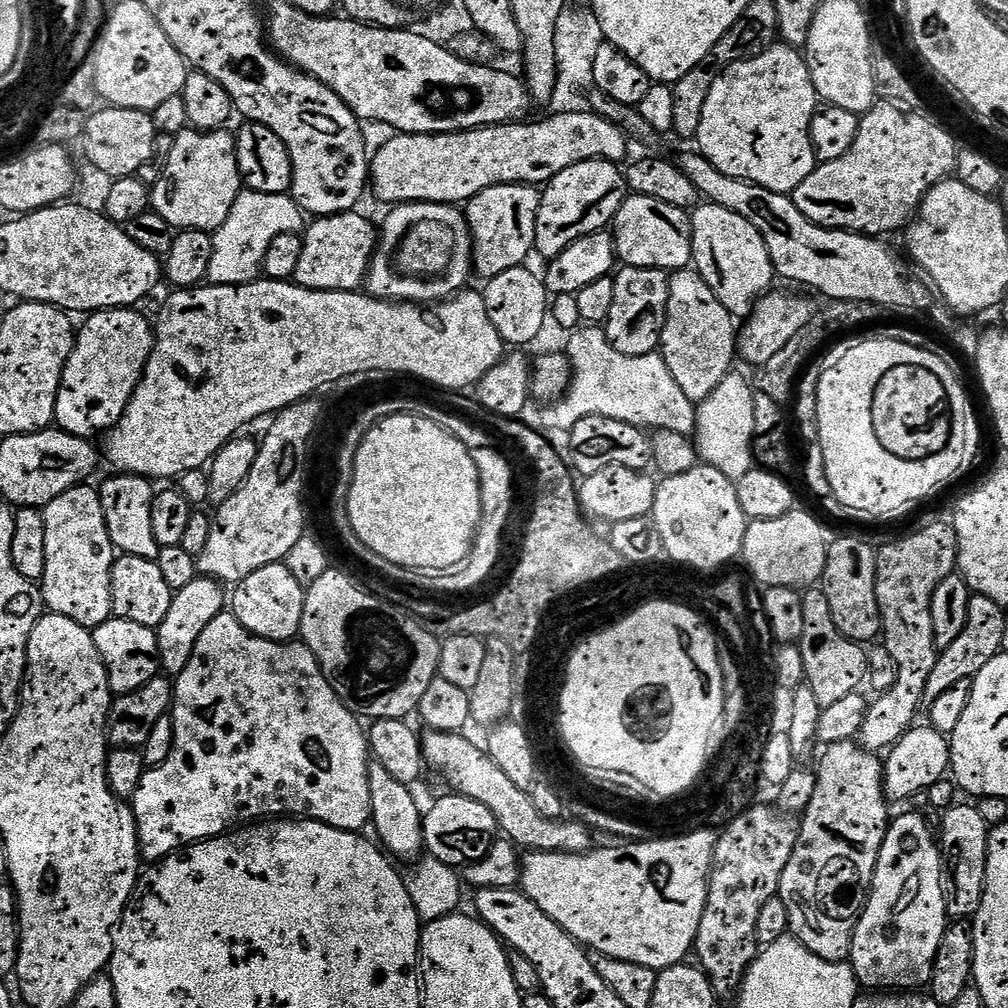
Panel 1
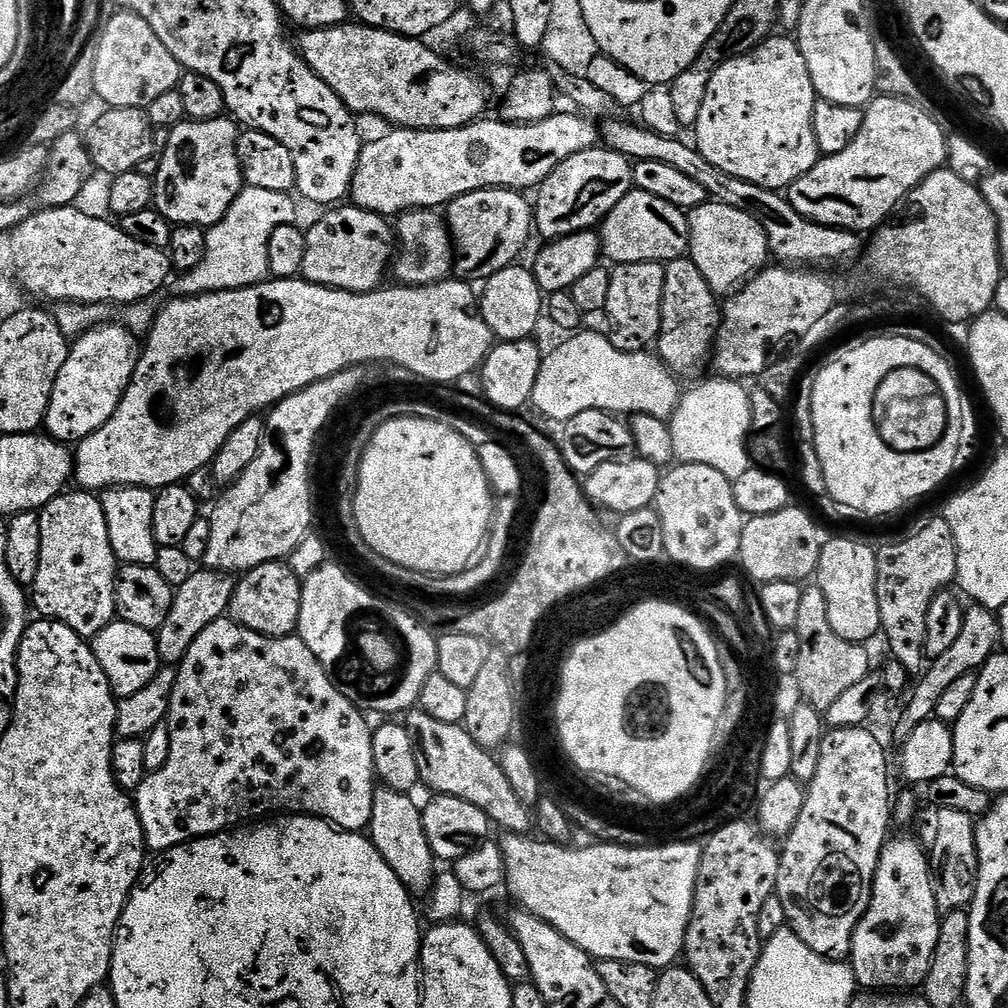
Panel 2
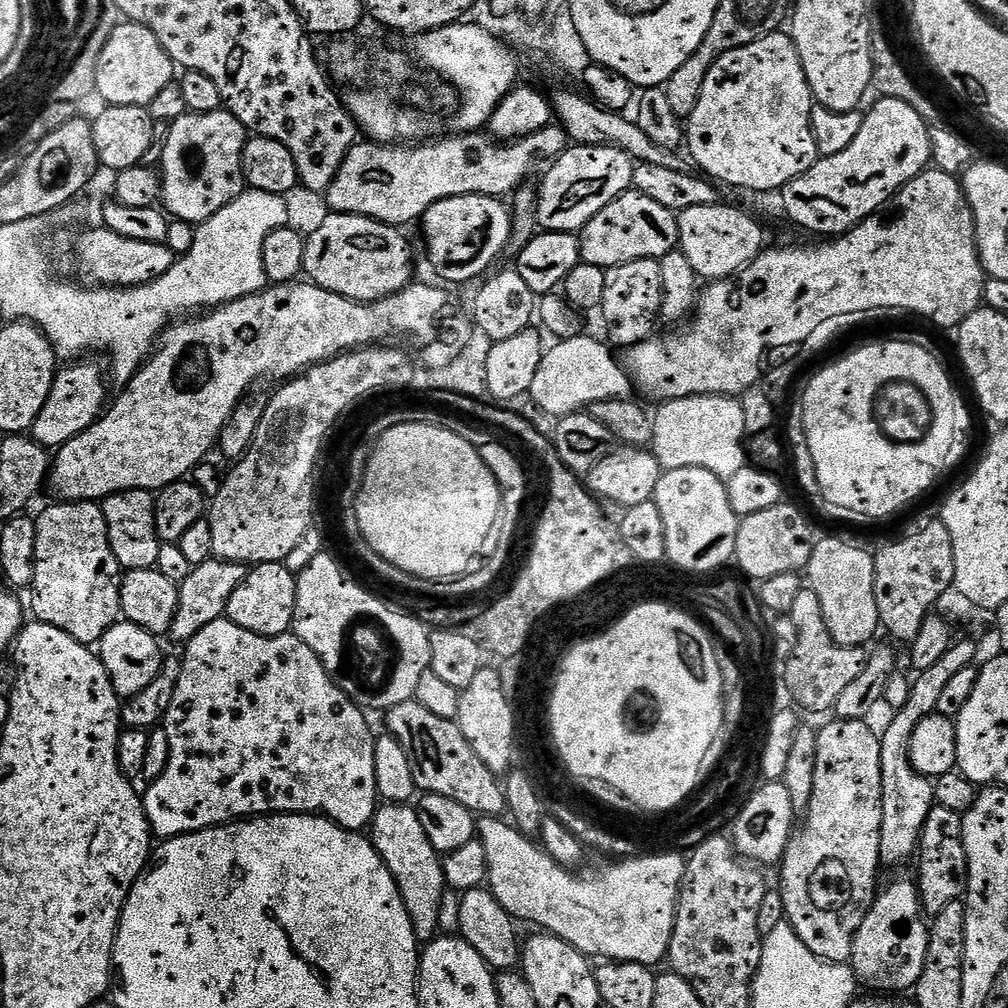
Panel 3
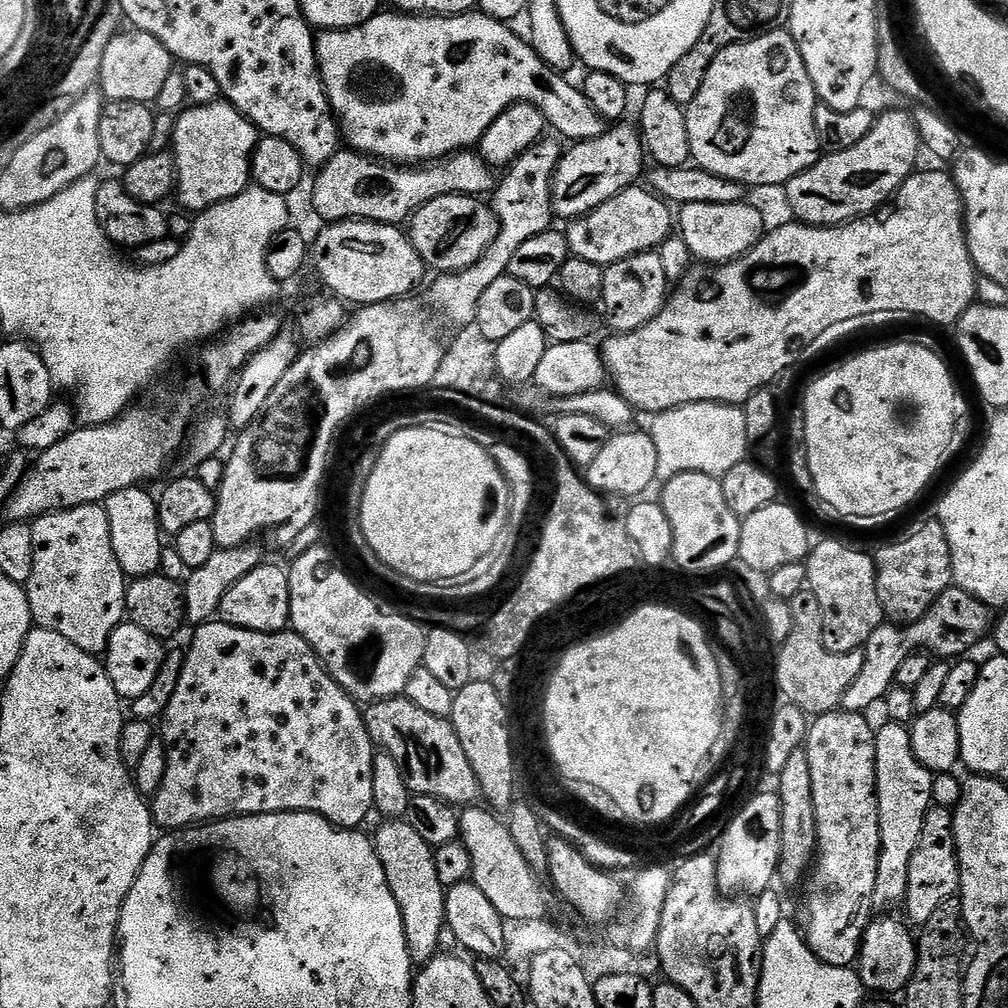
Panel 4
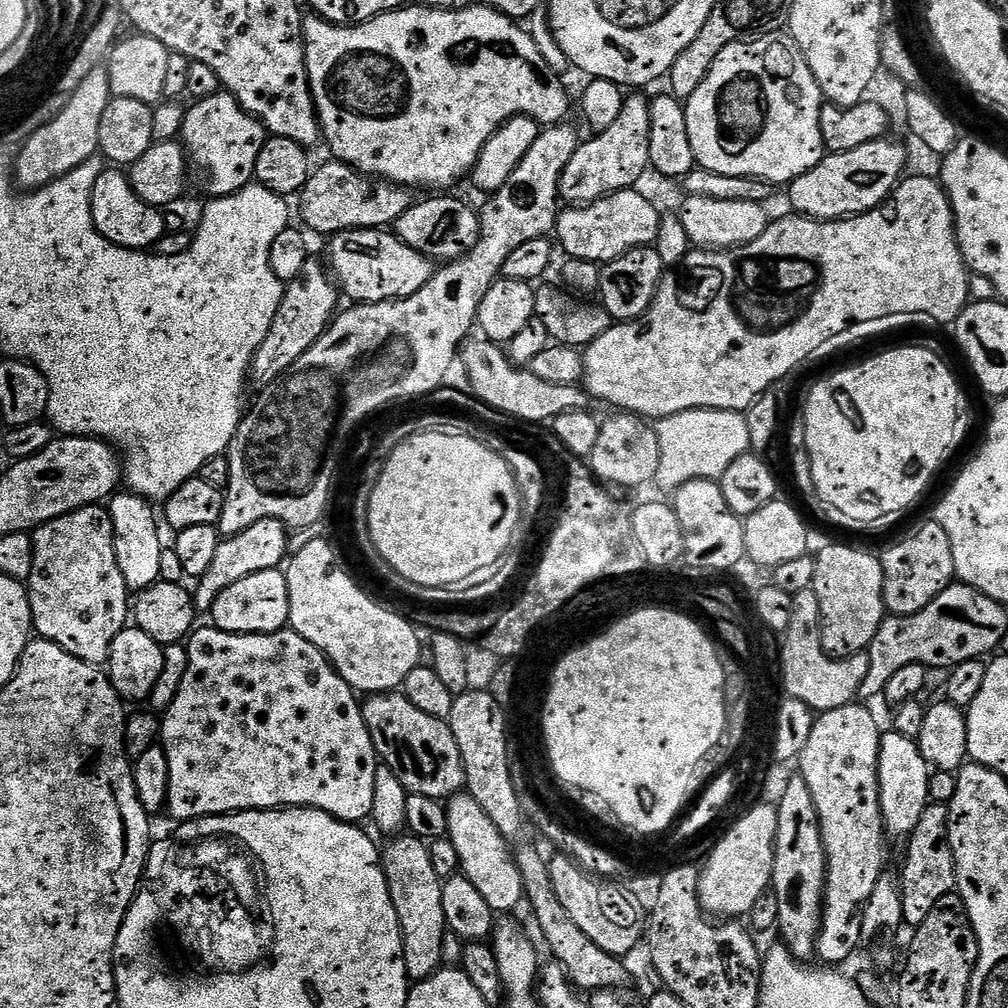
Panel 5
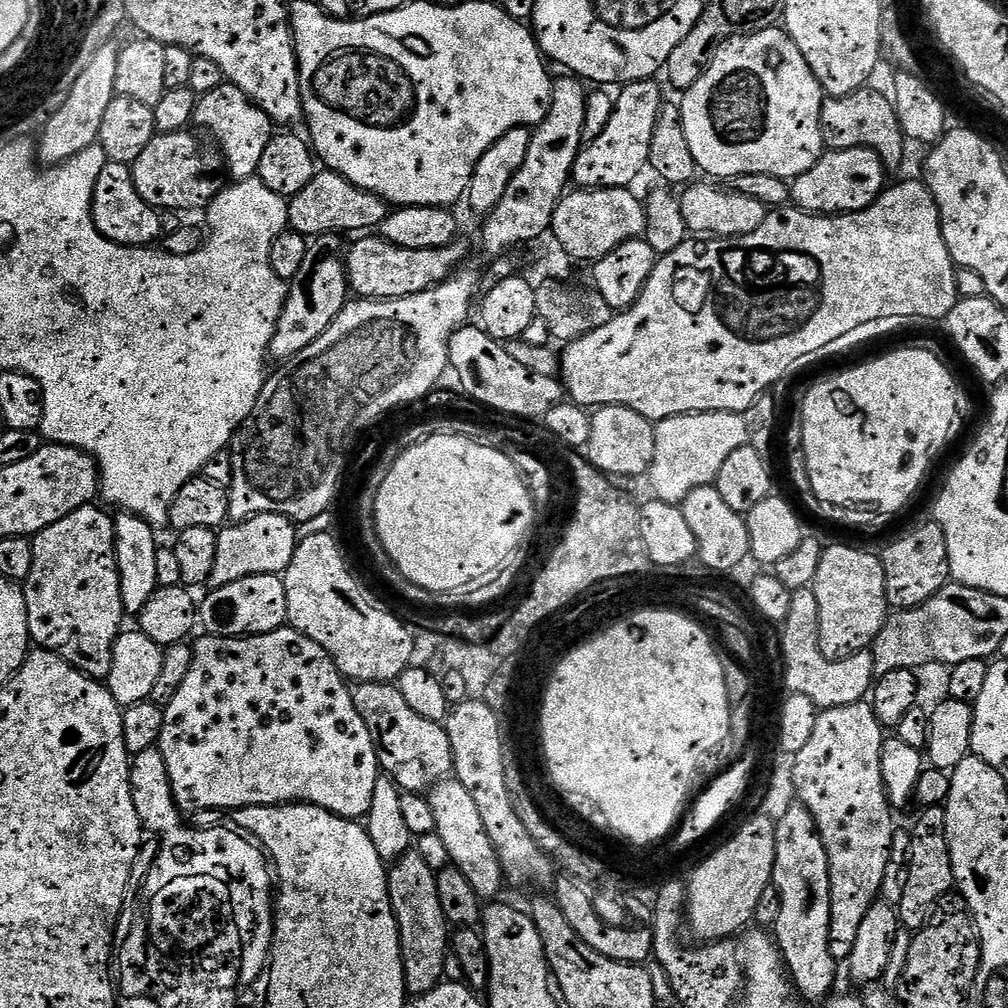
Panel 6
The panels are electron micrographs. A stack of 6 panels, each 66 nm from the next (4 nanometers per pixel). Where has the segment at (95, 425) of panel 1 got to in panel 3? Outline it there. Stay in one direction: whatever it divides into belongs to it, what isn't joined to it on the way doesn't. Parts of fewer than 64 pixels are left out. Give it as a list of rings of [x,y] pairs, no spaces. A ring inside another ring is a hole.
[[[84,358],[79,362],[69,363],[57,371],[56,380],[50,390],[50,398],[46,398],[46,406],[42,406],[42,414],[38,414],[30,429],[31,439],[42,447],[58,450],[66,442],[70,442],[95,424],[105,411],[109,400],[108,388],[104,385],[104,372],[90,361],[91,359]]]

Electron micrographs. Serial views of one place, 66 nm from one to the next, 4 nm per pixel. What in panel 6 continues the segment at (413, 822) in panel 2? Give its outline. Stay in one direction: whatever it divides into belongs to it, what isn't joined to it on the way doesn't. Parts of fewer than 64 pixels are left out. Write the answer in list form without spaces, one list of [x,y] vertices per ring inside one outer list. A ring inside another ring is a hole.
[[[416,851],[407,852],[388,868],[388,893],[396,915],[396,925],[400,931],[404,986],[413,997],[421,996],[437,988],[445,979],[443,966],[450,951],[450,925],[442,914],[442,906],[438,902],[436,873],[430,870],[430,866],[426,866],[426,862],[422,862],[422,858]]]

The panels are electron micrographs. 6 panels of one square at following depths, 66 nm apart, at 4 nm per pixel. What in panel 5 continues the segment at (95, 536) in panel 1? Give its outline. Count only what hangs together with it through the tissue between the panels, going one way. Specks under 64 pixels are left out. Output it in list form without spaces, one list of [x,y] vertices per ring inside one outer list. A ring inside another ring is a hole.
[[[91,504],[79,508],[54,518],[48,524],[41,524],[31,533],[31,537],[34,542],[34,570],[26,581],[26,587],[35,635],[62,646],[62,650],[88,664],[107,665],[114,638],[130,620],[130,593],[126,578],[122,578],[122,570],[118,570],[114,526],[107,507]]]

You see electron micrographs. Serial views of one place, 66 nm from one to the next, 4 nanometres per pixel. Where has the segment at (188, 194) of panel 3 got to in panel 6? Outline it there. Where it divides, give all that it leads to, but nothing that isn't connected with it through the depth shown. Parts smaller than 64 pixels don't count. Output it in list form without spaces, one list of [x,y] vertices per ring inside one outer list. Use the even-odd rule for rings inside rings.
[[[224,83],[218,90],[199,97],[196,101],[195,127],[205,128],[218,145],[226,172],[233,181],[250,179],[258,173],[258,162],[262,162],[262,153],[270,146],[274,135],[274,121],[253,102],[238,86]]]

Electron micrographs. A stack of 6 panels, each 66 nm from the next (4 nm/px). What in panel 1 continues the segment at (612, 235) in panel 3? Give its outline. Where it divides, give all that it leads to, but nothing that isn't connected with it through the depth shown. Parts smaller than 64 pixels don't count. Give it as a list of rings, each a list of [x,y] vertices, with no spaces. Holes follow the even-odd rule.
[[[635,194],[625,195],[622,206],[612,220],[610,231],[621,265],[630,268],[662,268],[671,274],[677,268],[686,268],[692,264],[692,221],[685,209],[670,206],[670,202],[658,202],[658,198],[646,198]]]

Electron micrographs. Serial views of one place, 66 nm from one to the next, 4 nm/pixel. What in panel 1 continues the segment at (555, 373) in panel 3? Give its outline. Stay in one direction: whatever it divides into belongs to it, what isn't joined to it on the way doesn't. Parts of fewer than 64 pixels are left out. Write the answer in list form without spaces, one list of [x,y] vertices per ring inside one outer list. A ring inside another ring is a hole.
[[[585,325],[574,330],[569,338],[565,355],[568,358],[572,370],[571,382],[567,391],[559,400],[551,406],[546,406],[536,418],[534,424],[537,429],[551,432],[558,430],[561,434],[572,430],[582,418],[590,416],[617,418],[627,424],[636,427],[643,427],[650,430],[664,428],[674,430],[675,433],[691,435],[696,427],[696,406],[695,403],[686,397],[682,388],[674,381],[674,376],[666,367],[666,362],[658,352],[650,355],[628,356],[620,354],[608,340],[607,331],[597,325]]]

